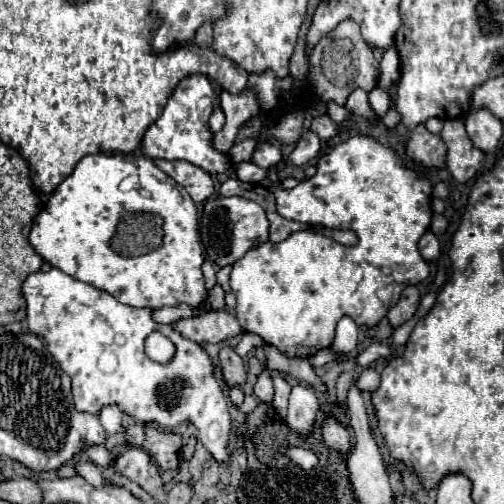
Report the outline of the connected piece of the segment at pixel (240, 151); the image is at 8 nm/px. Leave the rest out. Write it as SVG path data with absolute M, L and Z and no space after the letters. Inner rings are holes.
M258 137L258 139L244 139L242 143L234 145L234 147L228 151L230 161L232 161L234 165L238 165L238 163L242 163L242 161L250 161L250 159L252 159L252 153L254 153L254 149L256 149L256 145L258 145L260 139L262 139L262 137Z

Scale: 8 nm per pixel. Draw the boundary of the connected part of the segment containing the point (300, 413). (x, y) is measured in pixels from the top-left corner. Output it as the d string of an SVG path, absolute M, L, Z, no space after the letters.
M298 383L292 387L288 417L286 423L300 437L308 437L314 429L314 419L318 411L318 397L314 387L306 387L306 383Z

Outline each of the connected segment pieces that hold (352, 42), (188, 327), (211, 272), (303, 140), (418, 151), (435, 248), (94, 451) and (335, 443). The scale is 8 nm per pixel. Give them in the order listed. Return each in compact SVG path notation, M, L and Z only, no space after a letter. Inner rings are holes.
M346 19L342 21L334 31L330 31L326 37L320 39L316 49L310 53L310 83L316 91L316 95L322 101L336 101L344 103L346 97L356 89L362 87L364 91L370 91L376 87L376 73L378 73L378 61L374 59L372 47L362 39L360 27L356 21Z
M206 311L198 317L180 319L174 323L176 331L180 331L186 339L194 343L220 343L242 333L242 327L234 313L228 311Z
M204 261L202 263L202 273L204 273L204 287L206 291L210 291L216 283L216 267L212 261Z
M306 131L296 143L294 151L288 155L288 165L304 165L320 151L320 139L316 133Z
M418 125L412 131L412 137L406 147L408 155L424 167L442 167L446 161L446 145L440 135L430 133L424 125Z
M426 231L426 233L422 235L422 239L418 241L418 251L420 251L420 255L422 255L426 261L432 261L432 259L438 257L440 245L438 245L438 239L436 239L436 235L434 235L432 231Z
M96 445L96 447L88 447L86 449L86 455L100 467L110 467L112 463L112 455L102 447L102 445Z
M328 415L322 421L322 439L330 449L348 457L348 453L350 453L350 429L346 425L338 423L336 417Z

